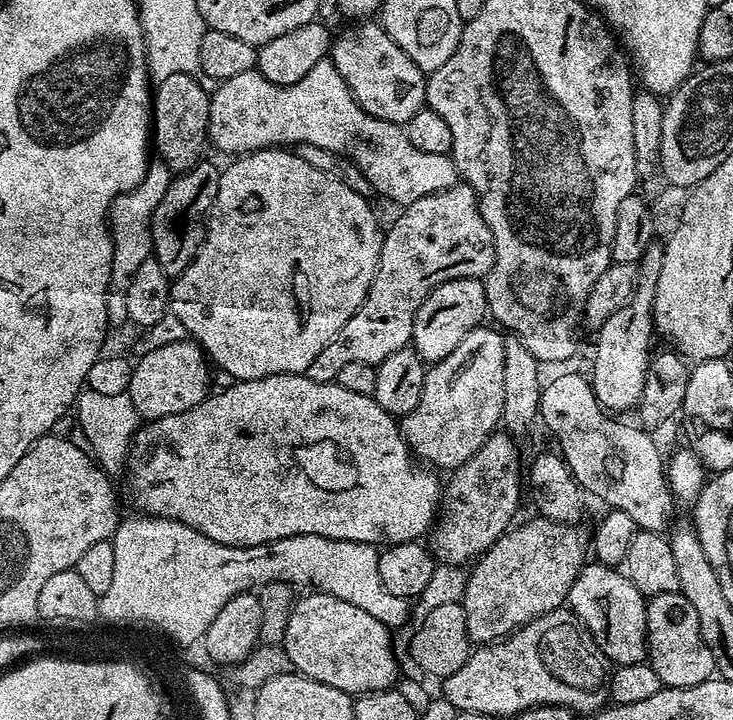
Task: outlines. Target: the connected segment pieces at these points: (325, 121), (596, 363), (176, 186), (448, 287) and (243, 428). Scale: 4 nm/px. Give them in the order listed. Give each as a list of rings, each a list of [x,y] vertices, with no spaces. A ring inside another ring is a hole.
[[[325,58],[322,62],[318,62],[318,66],[314,66],[314,70],[310,70],[310,74],[306,74],[297,84],[275,84],[266,78],[262,78],[262,74],[255,70],[246,74],[234,74],[234,78],[226,78],[219,81],[215,85],[214,91],[211,93],[212,101],[210,102],[210,122],[208,123],[208,140],[220,152],[236,152],[232,154],[247,154],[249,152],[258,152],[261,148],[274,148],[277,146],[297,146],[300,144],[309,144],[310,146],[321,147],[322,150],[343,154],[351,163],[356,164],[360,168],[362,174],[369,182],[369,186],[373,193],[385,196],[388,200],[393,200],[399,206],[407,206],[418,202],[418,198],[426,198],[435,192],[441,192],[447,188],[453,188],[458,183],[458,173],[456,171],[456,163],[452,161],[451,155],[443,156],[442,154],[426,154],[422,150],[417,150],[411,143],[410,138],[404,133],[403,127],[398,124],[391,124],[385,120],[379,120],[376,116],[370,116],[362,110],[362,106],[354,98],[354,94],[350,90],[350,86],[346,86],[346,82],[342,78],[342,74],[338,74],[338,70],[333,66],[331,59]]]
[[[649,247],[638,261],[636,289],[633,290],[628,303],[624,304],[595,333],[596,357],[592,360],[592,395],[600,407],[612,414],[624,414],[627,408],[635,409],[640,402],[643,384],[646,382],[650,353],[648,347],[654,337],[652,307],[654,294],[658,286],[658,274],[664,261],[663,251],[659,247]]]
[[[208,158],[201,159],[199,164],[179,173],[168,183],[166,194],[162,194],[162,202],[158,202],[158,210],[154,210],[152,255],[169,278],[180,276],[198,254],[200,244],[204,241],[206,217],[212,207],[212,197],[218,194],[220,174],[221,169],[215,168]]]
[[[479,279],[451,280],[438,286],[422,302],[414,318],[411,347],[416,349],[421,360],[429,365],[438,363],[442,358],[454,354],[454,349],[473,328],[485,323],[488,303],[484,297],[484,286]],[[485,316],[485,320],[484,320]]]
[[[299,372],[267,376],[261,380],[237,380],[229,385],[229,388],[224,388],[221,392],[213,391],[198,406],[182,414],[149,420],[137,431],[130,453],[130,472],[132,468],[133,478],[140,480],[141,513],[160,516],[164,520],[177,520],[206,534],[206,538],[231,548],[262,546],[298,534],[318,534],[335,540],[387,546],[419,541],[420,535],[427,528],[429,531],[433,527],[438,516],[438,505],[442,500],[442,480],[436,477],[439,475],[435,471],[414,462],[412,449],[404,441],[404,433],[400,430],[397,417],[382,410],[375,398],[342,390],[342,386],[334,382],[314,382],[306,374]]]

